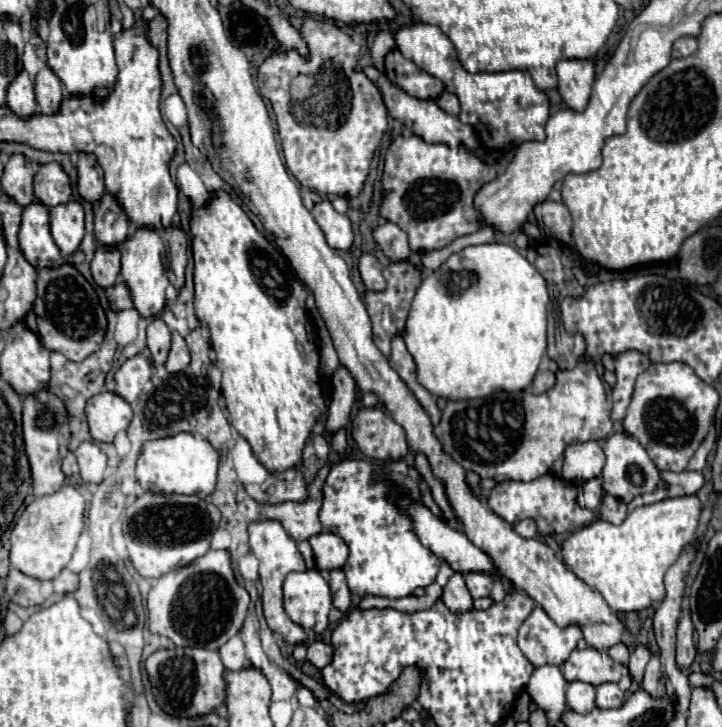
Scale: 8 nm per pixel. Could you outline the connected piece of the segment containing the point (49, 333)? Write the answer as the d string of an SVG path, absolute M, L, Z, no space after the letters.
M68 263L38 269L38 297L34 303L34 313L44 347L62 353L70 361L82 361L102 345L106 315L100 307L98 295L94 287L76 271L76 267Z

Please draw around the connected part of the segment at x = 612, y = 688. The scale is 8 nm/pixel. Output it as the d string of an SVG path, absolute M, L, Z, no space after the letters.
M602 683L596 687L596 707L614 709L624 703L624 693L616 683Z

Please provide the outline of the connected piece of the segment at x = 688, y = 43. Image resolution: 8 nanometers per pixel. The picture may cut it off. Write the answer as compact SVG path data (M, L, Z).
M682 37L674 43L674 49L672 49L672 57L674 59L682 59L682 57L690 57L698 47L698 41L694 37Z

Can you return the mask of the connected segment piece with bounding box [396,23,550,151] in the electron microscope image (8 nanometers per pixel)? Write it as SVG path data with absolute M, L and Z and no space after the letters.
M416 23L402 27L396 33L396 45L404 57L412 59L420 69L444 81L448 93L460 99L462 113L460 121L474 127L480 141L492 149L500 151L506 147L518 147L526 141L544 141L544 125L550 115L550 99L538 89L528 71L504 71L504 73L468 73L456 59L456 51L448 37L434 25Z

